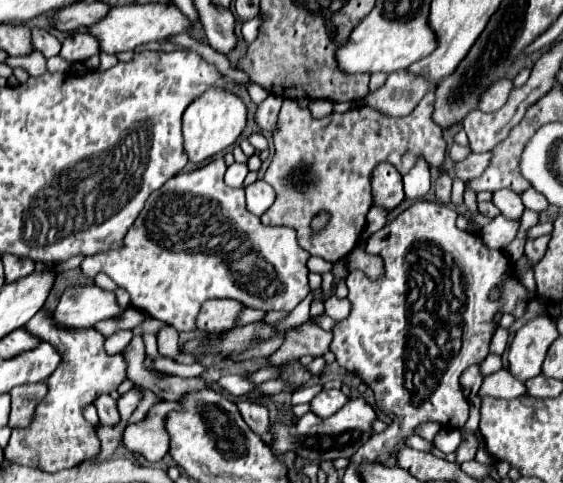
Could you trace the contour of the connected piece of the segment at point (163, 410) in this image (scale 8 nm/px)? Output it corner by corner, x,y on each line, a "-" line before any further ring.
159,402
149,410
143,422
127,426
123,432
125,450
139,452
149,462
159,462
169,452
165,418
175,410
181,410
181,406
177,406
175,402

